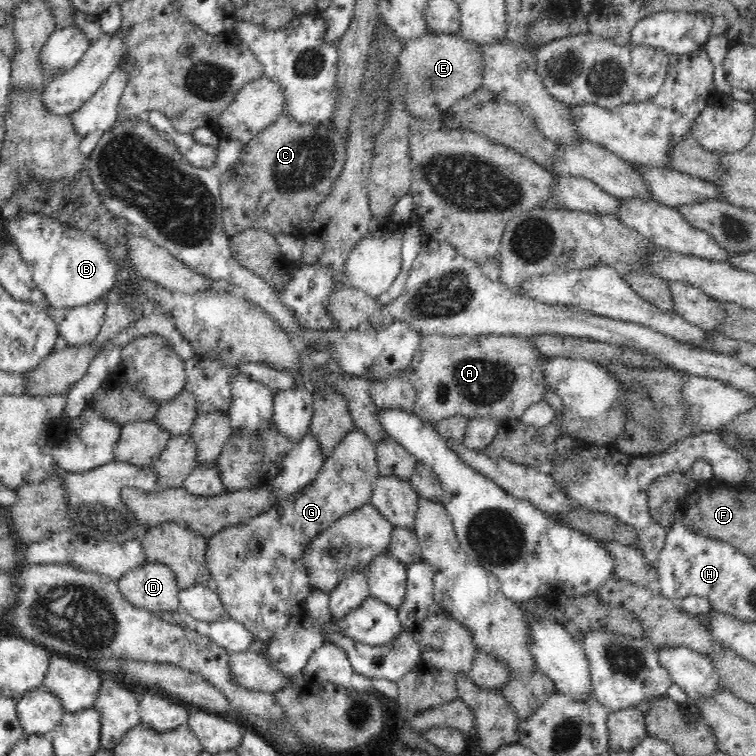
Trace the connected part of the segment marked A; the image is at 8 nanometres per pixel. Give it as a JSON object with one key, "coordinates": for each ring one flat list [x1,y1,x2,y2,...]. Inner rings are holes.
{"coordinates":[[484,335,476,340,470,337,423,336,414,354,406,377,416,389,416,401,413,413,434,426,437,422,460,415,469,420,474,418,495,418,506,420,507,423,518,423,523,413,544,399,544,394,551,386,546,384,544,377,544,359,536,346,526,337,518,335]]}

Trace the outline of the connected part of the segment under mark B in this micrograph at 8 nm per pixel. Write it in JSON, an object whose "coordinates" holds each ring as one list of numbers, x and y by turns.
{"coordinates":[[31,209,22,216,2,218,3,230,17,244,21,257,30,268,32,282,45,295,48,305,59,310,100,301,114,288,119,264,112,261,108,247,85,230,43,215,39,209]]}

